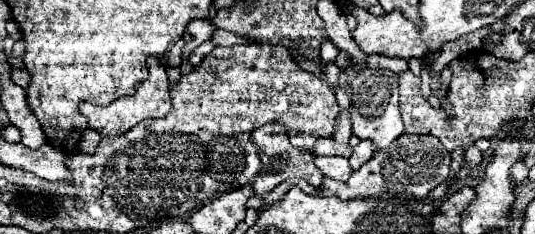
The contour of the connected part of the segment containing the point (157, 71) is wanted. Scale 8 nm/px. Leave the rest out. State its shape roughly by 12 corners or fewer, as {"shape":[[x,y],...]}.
{"shape":[[163,58],[133,96],[109,106],[79,102],[89,128],[121,136],[171,110]]}

